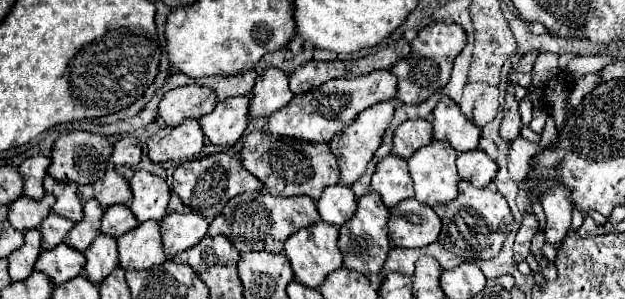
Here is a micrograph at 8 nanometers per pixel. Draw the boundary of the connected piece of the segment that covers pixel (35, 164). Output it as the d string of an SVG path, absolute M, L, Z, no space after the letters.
M37 155L37 157L31 157L27 161L21 163L19 167L19 173L23 177L23 195L39 201L43 195L45 195L45 189L43 189L43 177L47 175L47 167L49 167L49 159L43 157L43 155Z

